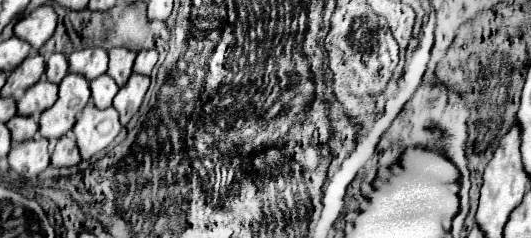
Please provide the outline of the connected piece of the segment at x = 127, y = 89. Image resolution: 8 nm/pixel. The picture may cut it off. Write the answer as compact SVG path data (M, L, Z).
M132 74L130 80L126 82L126 86L120 88L120 92L116 94L114 98L114 108L118 110L120 114L120 122L122 126L128 124L128 120L138 112L142 100L144 100L144 94L150 86L150 76L144 76L144 74Z

